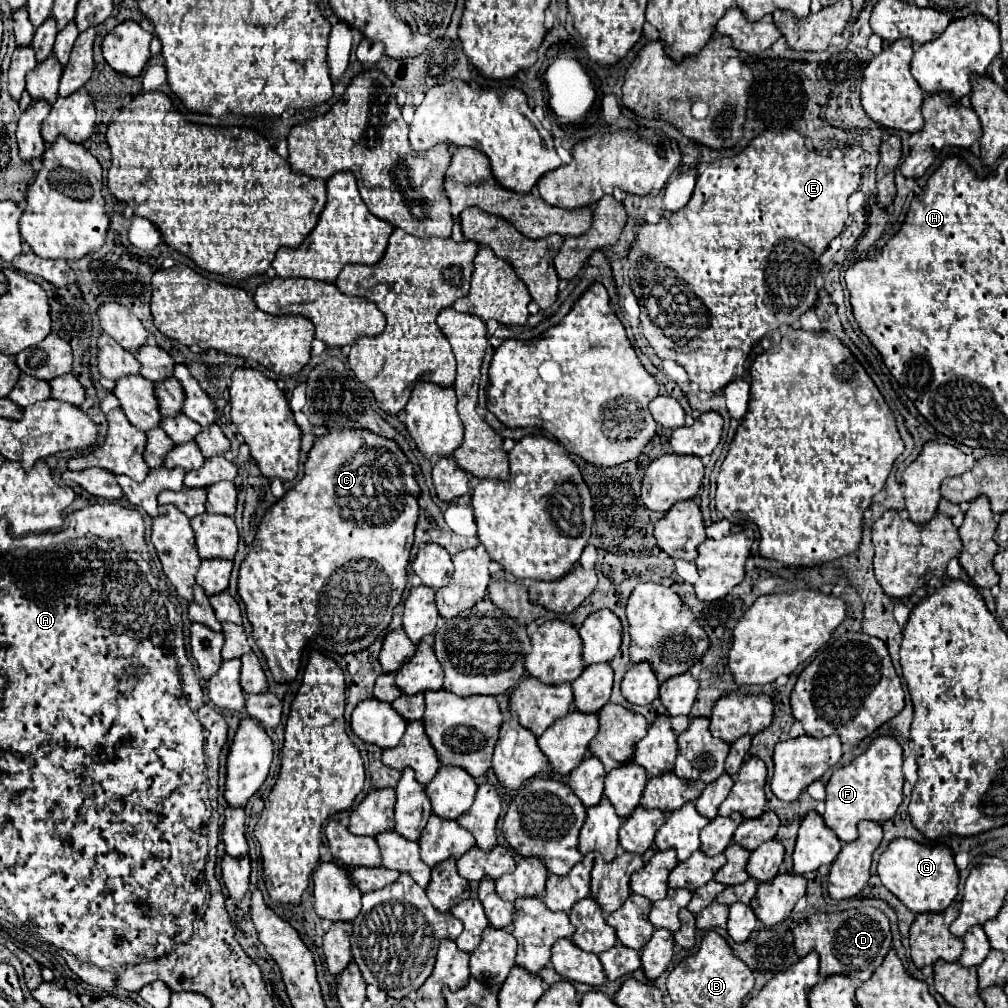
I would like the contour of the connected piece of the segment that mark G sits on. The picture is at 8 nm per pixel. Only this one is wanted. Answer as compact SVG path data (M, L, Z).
M908 838L892 840L878 860L882 884L914 914L944 912L958 894L958 870L946 846L926 846Z

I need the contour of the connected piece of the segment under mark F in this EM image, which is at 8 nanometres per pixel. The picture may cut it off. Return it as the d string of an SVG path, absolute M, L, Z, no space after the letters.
M892 736L876 738L864 754L852 760L848 766L840 766L832 772L826 784L826 810L822 814L824 824L834 830L840 842L854 842L858 836L856 824L860 820L872 820L884 824L890 820L902 804L902 746Z

